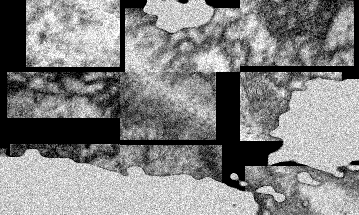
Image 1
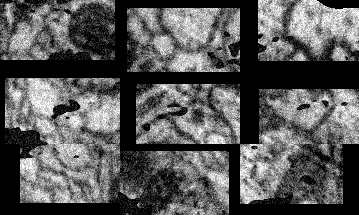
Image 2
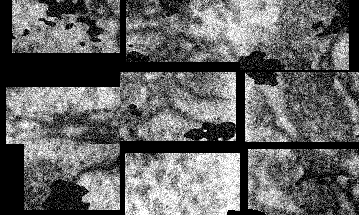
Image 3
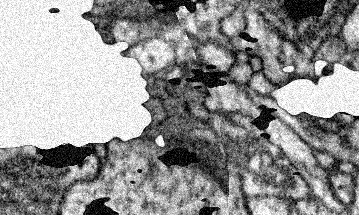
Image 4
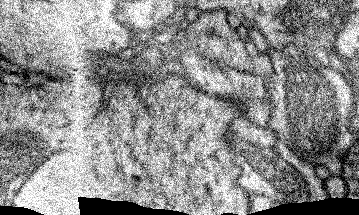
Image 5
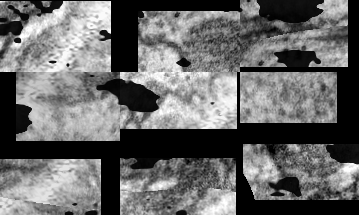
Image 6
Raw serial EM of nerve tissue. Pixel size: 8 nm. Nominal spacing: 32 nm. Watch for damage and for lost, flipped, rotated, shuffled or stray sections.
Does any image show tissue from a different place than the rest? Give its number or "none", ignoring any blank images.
2

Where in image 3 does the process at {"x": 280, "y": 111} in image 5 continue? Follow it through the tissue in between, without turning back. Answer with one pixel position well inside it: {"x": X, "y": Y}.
{"x": 315, "y": 108}

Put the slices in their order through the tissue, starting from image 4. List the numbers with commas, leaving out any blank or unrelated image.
4, 1, 6, 5, 3

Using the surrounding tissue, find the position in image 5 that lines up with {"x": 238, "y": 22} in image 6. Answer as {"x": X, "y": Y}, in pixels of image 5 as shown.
{"x": 3, "y": 130}

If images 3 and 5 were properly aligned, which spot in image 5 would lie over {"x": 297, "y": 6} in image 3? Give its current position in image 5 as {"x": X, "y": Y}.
{"x": 301, "y": 0}

